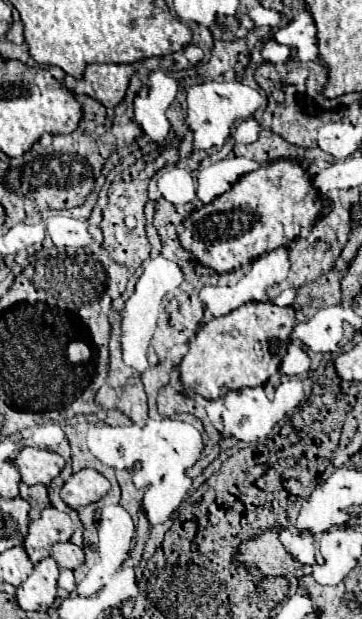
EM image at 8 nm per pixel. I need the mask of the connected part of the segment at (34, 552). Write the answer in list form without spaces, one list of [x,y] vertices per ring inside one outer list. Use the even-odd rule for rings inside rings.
[[[49,506],[41,512],[39,520],[29,524],[29,534],[25,538],[25,550],[33,564],[41,562],[51,554],[53,544],[67,542],[73,534],[73,522],[69,514],[59,512],[57,508]]]

